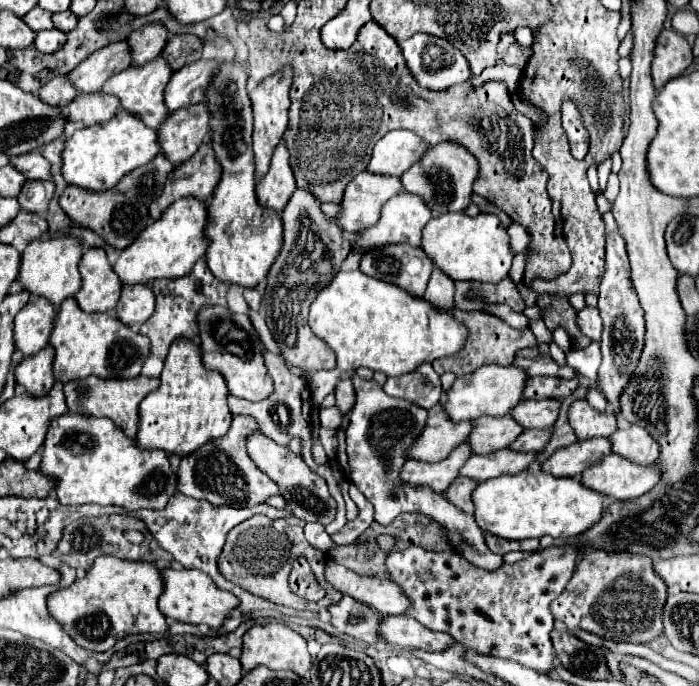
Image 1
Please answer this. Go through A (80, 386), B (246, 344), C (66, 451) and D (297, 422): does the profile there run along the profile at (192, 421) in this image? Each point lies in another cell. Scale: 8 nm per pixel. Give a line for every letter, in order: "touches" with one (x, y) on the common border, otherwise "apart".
A: touches (139, 404)
B: touches (213, 369)
C: touches (149, 450)
D: touches (227, 405)

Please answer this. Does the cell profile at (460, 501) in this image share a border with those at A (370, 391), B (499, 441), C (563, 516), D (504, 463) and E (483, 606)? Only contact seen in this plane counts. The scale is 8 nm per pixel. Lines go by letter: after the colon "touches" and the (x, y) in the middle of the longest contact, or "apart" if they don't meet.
A: touches (455, 506)
B: apart
C: touches (471, 499)
D: touches (468, 477)
E: apart

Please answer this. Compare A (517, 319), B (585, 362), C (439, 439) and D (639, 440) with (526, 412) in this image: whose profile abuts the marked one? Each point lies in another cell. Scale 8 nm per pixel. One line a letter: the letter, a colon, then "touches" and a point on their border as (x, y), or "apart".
A: apart
B: apart
C: apart
D: apart

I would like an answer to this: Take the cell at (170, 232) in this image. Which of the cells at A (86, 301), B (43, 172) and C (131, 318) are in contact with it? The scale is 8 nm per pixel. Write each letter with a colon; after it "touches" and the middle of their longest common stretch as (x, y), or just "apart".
A: touches (117, 275)
B: apart
C: touches (136, 283)

